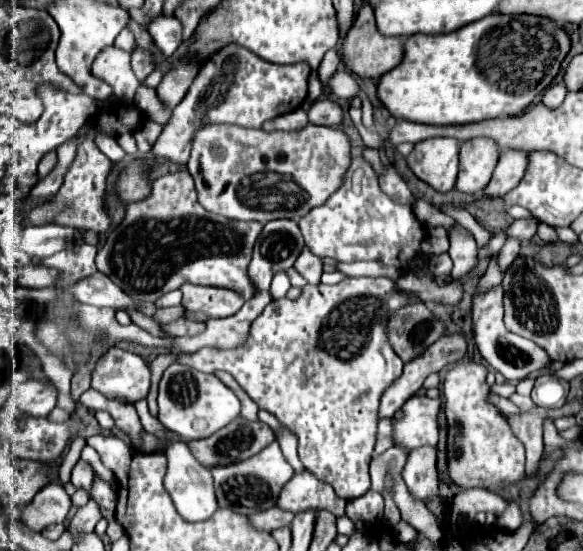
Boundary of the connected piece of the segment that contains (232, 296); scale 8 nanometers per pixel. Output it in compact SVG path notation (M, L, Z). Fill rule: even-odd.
M184 283L180 291L184 293L182 299L184 309L204 311L208 317L230 317L244 305L242 295L224 287Z

